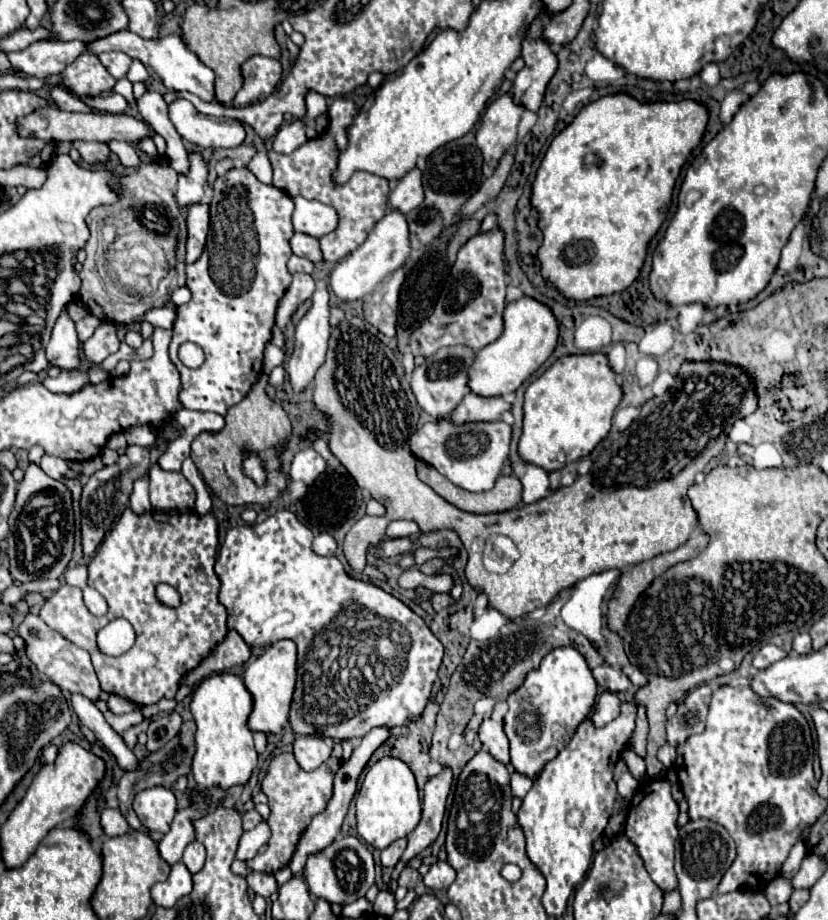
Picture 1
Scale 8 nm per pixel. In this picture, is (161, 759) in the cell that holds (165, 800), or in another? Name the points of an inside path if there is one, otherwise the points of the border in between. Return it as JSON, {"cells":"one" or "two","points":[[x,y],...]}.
{"cells":"two","points":[[143,828],[143,824],[137,817],[133,807],[136,794],[156,786],[171,788]]}

